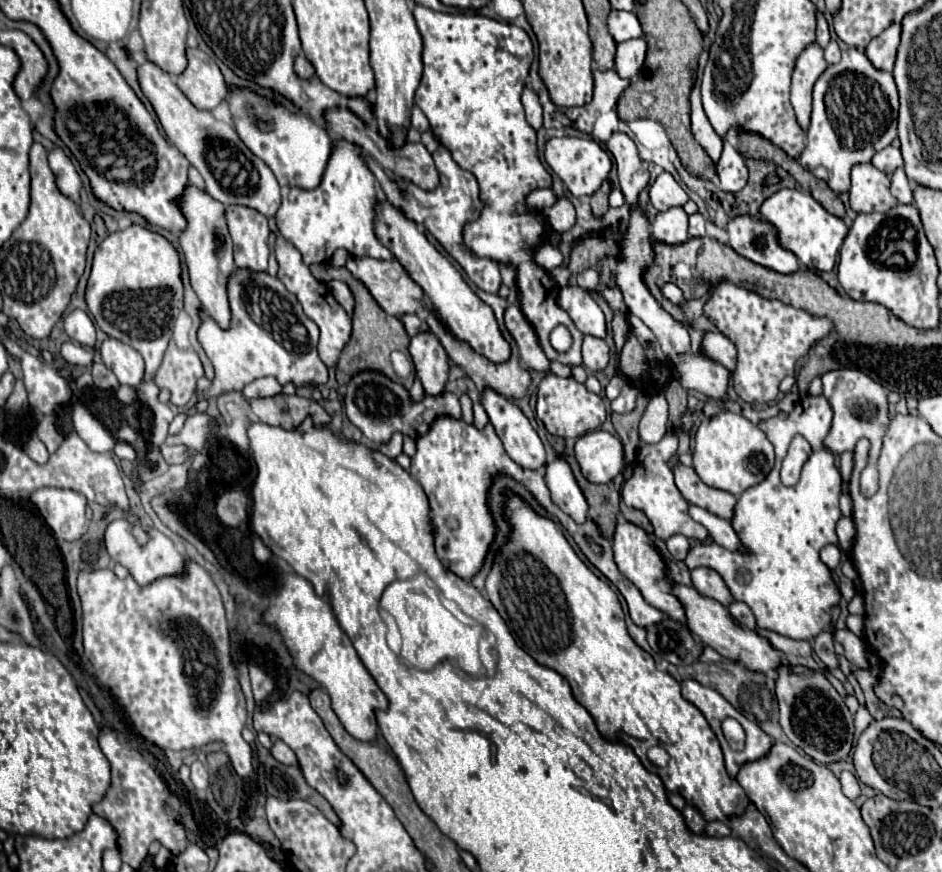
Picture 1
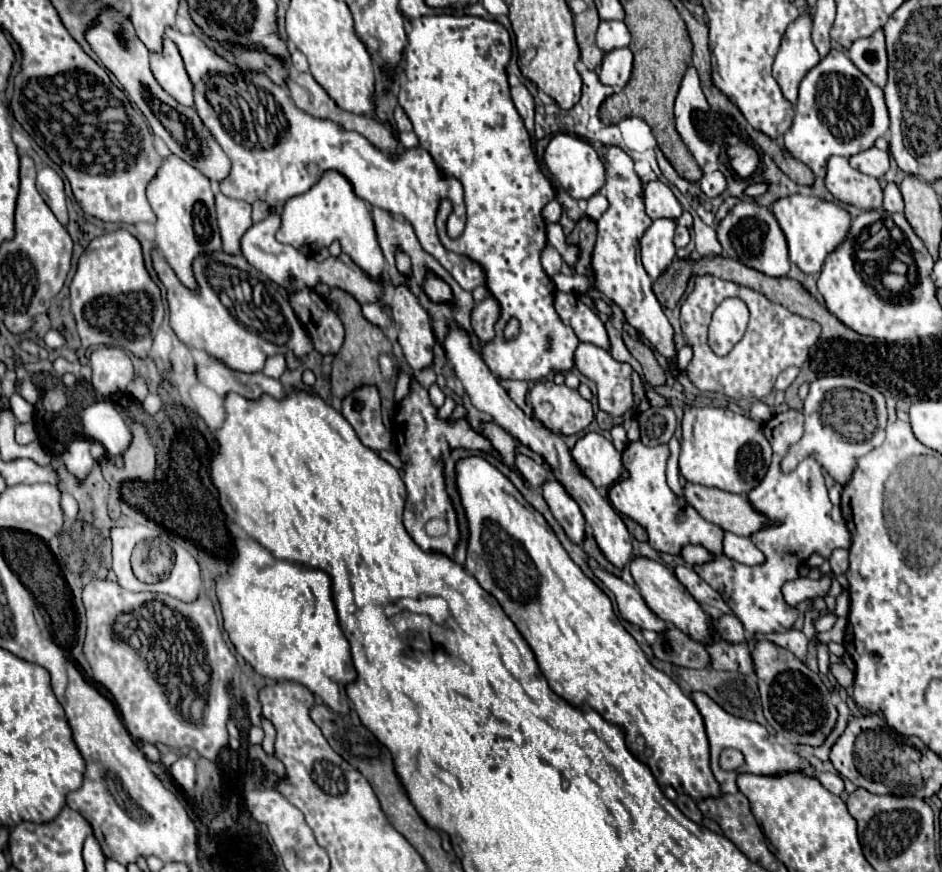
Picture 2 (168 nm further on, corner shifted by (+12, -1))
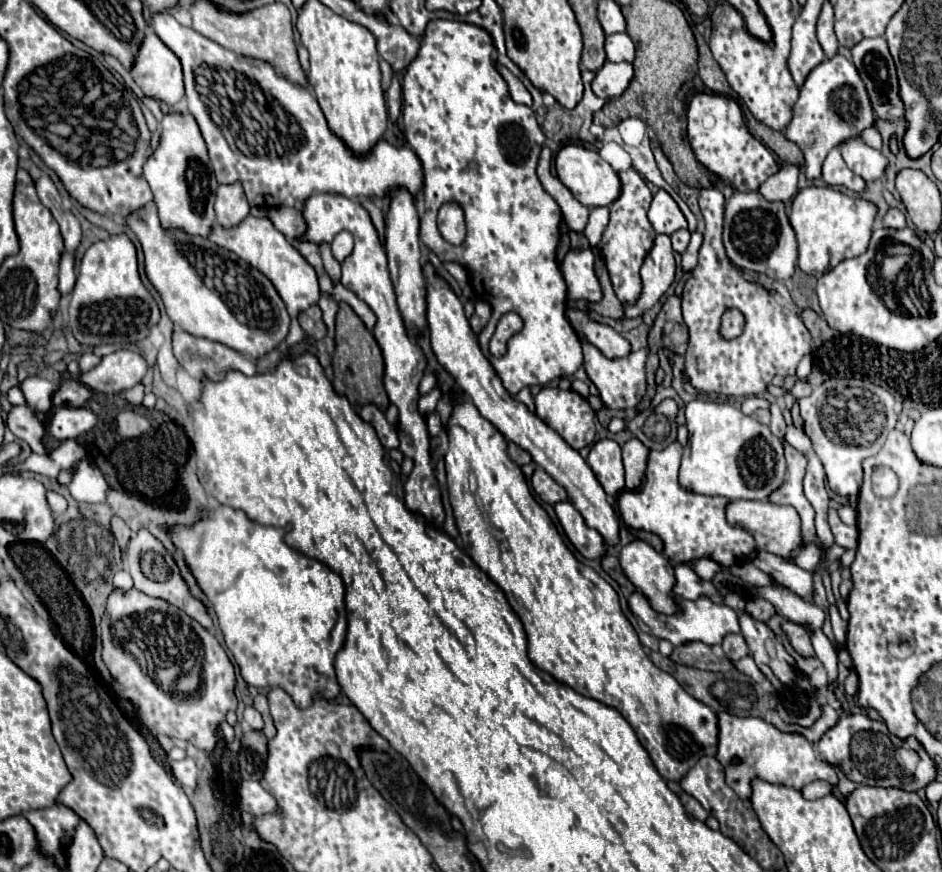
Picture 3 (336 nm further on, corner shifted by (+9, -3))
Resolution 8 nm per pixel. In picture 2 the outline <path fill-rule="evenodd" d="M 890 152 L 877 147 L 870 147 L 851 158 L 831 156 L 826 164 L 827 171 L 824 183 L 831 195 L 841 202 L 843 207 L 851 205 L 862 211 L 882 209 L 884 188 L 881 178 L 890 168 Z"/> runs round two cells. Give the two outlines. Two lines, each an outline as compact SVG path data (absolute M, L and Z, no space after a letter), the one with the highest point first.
M874 146L853 155L849 158L849 161L851 167L854 167L857 171L881 180L890 168L891 156L890 152L880 150Z
M831 156L826 167L824 183L831 195L841 202L840 205L843 205L843 207L851 205L862 211L882 209L884 188L881 180L857 171L857 169L851 167L849 158L844 156Z

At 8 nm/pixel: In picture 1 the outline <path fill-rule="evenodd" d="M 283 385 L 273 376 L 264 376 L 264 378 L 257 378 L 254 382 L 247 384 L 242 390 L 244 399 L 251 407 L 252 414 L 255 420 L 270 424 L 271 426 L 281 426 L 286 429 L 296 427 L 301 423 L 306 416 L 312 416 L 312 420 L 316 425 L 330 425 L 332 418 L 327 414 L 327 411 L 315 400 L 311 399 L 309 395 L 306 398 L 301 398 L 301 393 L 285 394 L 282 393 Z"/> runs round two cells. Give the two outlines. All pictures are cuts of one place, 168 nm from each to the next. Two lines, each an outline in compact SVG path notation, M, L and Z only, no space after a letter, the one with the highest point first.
M264 376L264 378L257 378L254 382L247 384L242 390L244 399L260 398L262 396L280 394L283 391L283 385L273 376Z
M301 393L274 394L268 397L252 398L247 400L255 420L281 426L286 429L296 427L306 416L312 416L316 425L330 425L332 418L327 411L309 395L301 398Z

